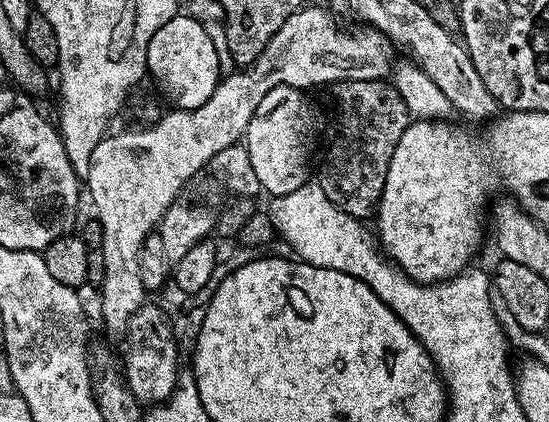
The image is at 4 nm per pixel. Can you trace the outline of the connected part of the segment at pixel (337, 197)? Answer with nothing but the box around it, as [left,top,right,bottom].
[316,79,412,221]

